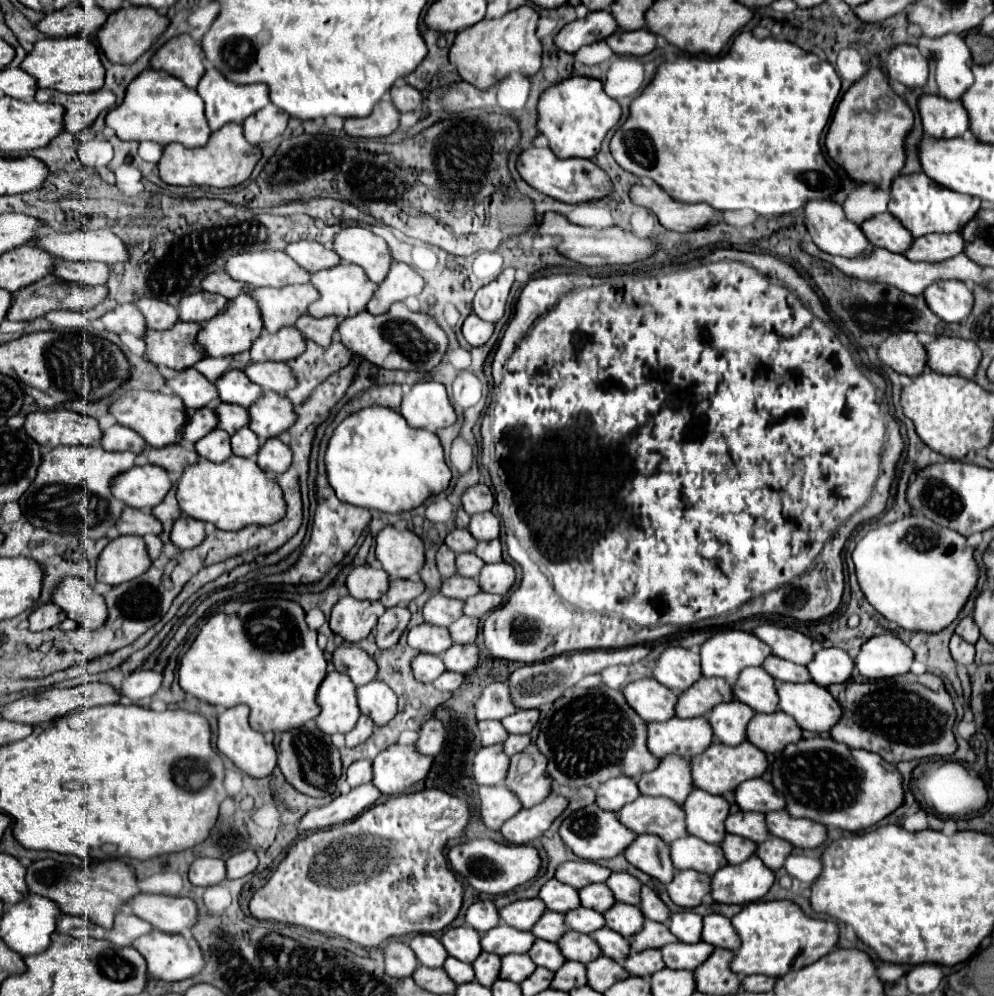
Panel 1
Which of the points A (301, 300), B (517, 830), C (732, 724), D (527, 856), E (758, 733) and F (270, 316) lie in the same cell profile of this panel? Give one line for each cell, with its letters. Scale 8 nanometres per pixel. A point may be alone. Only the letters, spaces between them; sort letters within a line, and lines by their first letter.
A F
B
C
D
E

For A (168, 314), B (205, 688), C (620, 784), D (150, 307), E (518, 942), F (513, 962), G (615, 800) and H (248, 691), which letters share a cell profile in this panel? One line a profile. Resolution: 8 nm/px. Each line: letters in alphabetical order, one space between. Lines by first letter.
A D
B H
C G
E
F

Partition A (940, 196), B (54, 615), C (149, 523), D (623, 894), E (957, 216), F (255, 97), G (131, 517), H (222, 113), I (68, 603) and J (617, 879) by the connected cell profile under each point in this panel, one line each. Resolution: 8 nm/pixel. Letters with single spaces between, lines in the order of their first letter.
A E
B
C G
D J
F H
I

